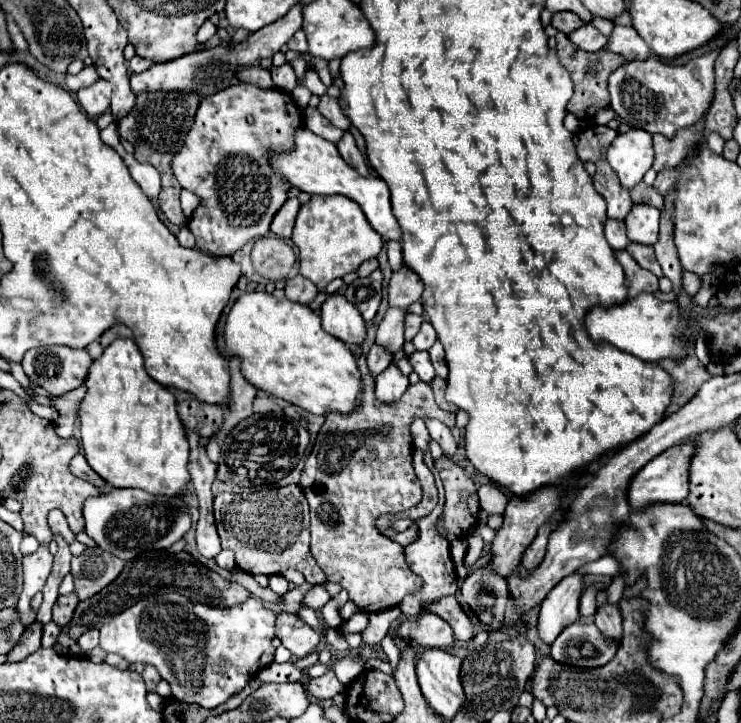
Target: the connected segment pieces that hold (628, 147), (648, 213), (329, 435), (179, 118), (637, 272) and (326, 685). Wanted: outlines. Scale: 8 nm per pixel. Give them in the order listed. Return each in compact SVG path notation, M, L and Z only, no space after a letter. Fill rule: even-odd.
M629 129L627 133L617 135L607 149L607 161L619 175L621 185L627 189L643 179L653 165L653 157L651 135L643 129Z
M633 205L627 215L627 237L639 245L655 245L659 239L659 209L651 205Z
M363 353L355 355L359 371L363 375L365 393L361 407L351 415L331 413L325 417L325 423L317 435L311 455L305 461L305 469L301 475L301 489L311 507L311 553L317 565L327 575L327 581L339 583L347 593L349 599L365 613L377 613L395 607L401 597L407 595L407 563L403 557L403 547L387 537L383 537L375 527L373 521L387 511L403 511L415 507L423 493L419 479L415 477L411 455L413 443L409 435L409 425L415 417L427 419L435 417L441 419L447 427L455 427L455 415L447 413L437 407L433 399L433 389L429 383L419 381L417 385L409 385L405 395L393 403L383 403L375 397L375 377L371 375Z
M143 91L137 95L133 109L123 119L119 119L119 135L135 145L135 159L139 163L149 163L159 171L159 175L161 175L159 207L161 207L163 215L177 227L183 227L187 223L187 217L183 215L181 205L179 205L181 185L179 185L179 181L175 181L175 175L171 171L171 159L181 149L181 145L193 125L199 101L201 101L199 95L193 91L183 91L183 93L181 91L167 91L167 93Z
M627 251L615 253L615 257L625 269L631 299L635 299L639 293L657 293L659 291L659 279L653 273L647 273L645 269L639 269L635 259Z
M327 671L323 677L311 679L307 683L307 693L317 697L317 699L333 699L337 693L343 691L343 683L335 677L333 671Z

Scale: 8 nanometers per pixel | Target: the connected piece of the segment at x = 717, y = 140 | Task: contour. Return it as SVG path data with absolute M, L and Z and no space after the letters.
M710 133L706 138L707 147L715 154L722 154L724 144L724 139L717 133Z

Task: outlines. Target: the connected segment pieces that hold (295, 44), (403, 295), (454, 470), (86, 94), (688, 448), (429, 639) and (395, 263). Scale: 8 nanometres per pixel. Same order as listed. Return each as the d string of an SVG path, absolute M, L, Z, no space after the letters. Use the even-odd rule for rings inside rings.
M297 31L291 39L289 39L289 49L295 49L299 53L305 53L307 51L307 39L305 39L305 33L303 31Z
M403 265L391 275L389 305L407 309L411 303L421 299L421 291L423 291L423 283L419 281L419 277L407 265Z
M445 455L435 461L435 469L445 487L445 509L441 517L441 529L447 535L467 537L479 521L479 497L477 487L465 471L447 459Z
M99 79L95 85L79 89L77 91L77 101L81 105L81 109L89 115L89 117L99 117L109 109L111 103L111 85L103 79Z
M687 441L685 445L675 445L663 451L659 457L651 459L631 481L629 485L629 505L633 511L639 511L653 503L683 503L689 495L689 459L695 453L695 445Z
M425 613L419 619L405 619L399 625L399 633L401 637L411 643L417 643L421 647L451 647L455 643L451 627L447 625L447 621L443 621L441 617L433 615L433 613Z
M389 241L387 243L387 259L389 259L391 269L397 269L399 265L403 265L403 253L401 253L399 241Z

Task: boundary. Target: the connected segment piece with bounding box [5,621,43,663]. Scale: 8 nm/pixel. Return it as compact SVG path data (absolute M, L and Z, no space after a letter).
M37 621L25 629L25 633L21 635L19 643L11 649L11 653L7 655L5 663L11 663L11 661L23 661L25 657L29 657L31 653L35 653L39 647L41 647L41 627Z

